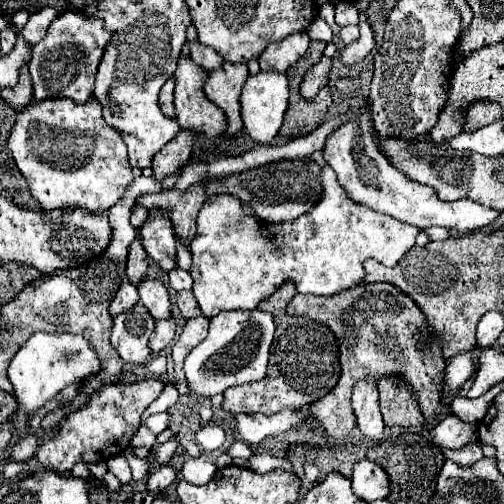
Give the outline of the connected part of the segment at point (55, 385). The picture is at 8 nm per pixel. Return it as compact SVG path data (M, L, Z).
M34 332L30 340L16 352L8 366L8 380L14 388L16 408L12 414L12 428L16 434L26 434L30 418L54 400L66 386L82 384L88 378L100 374L102 362L92 346L92 342L80 334L48 334Z

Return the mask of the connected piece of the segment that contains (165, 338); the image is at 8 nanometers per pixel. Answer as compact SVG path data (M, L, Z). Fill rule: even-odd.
M174 318L164 320L164 322L156 322L156 328L150 336L150 352L158 354L162 348L166 348L174 338Z

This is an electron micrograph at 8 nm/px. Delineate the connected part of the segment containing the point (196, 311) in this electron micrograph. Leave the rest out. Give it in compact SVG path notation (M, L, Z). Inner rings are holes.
M178 292L176 304L178 304L180 314L182 314L184 320L190 320L190 318L196 318L196 316L202 314L200 306L198 306L198 302L196 302L196 298L194 298L192 292Z

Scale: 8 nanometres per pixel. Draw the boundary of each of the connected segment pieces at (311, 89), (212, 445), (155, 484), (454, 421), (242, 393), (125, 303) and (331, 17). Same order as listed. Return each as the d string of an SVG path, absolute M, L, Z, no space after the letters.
M322 56L320 62L316 66L312 66L312 70L308 70L308 74L302 80L300 92L304 98L314 98L318 94L318 90L322 86L328 84L328 76L332 70L332 60L328 56Z
M204 426L202 430L198 430L196 438L200 448L204 448L205 451L216 450L224 442L224 430L220 426Z
M160 466L156 468L150 476L148 476L148 492L154 492L154 494L160 494L164 492L176 478L176 470L172 466Z
M448 414L432 428L432 438L438 446L462 448L470 442L478 442L478 424L462 422L456 414Z
M284 282L276 288L276 292L260 302L258 308L272 312L276 322L276 338L270 350L268 374L264 380L254 384L242 384L228 388L224 392L222 408L232 414L276 414L282 408L300 410L302 406L316 402L326 396L338 382L340 362L338 362L338 344L334 334L324 326L306 316L290 316L286 312L288 302L296 294L294 282Z
M124 282L120 286L120 290L118 290L118 294L114 296L112 304L110 304L110 314L118 316L118 314L130 310L136 304L138 304L138 290L136 290L136 286L130 284L130 282Z
M329 2L321 5L319 16L331 27L334 35L340 32L340 27L335 22L335 8Z

